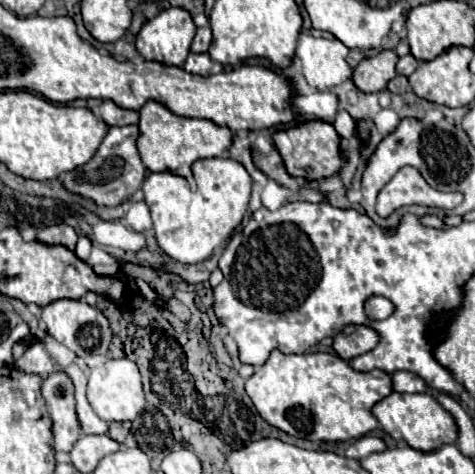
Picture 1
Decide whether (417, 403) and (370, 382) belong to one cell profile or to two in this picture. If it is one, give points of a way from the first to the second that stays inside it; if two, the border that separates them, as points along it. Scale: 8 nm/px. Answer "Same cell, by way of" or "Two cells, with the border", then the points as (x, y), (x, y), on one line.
Two cells, with the border (379, 430), (379, 422), (371, 413), (371, 409), (377, 401), (385, 399), (393, 391)

